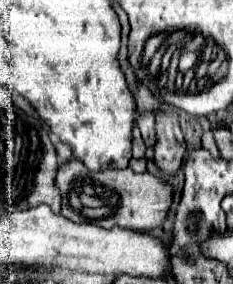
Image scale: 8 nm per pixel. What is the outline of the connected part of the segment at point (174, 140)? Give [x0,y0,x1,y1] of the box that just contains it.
[154,104,186,176]

